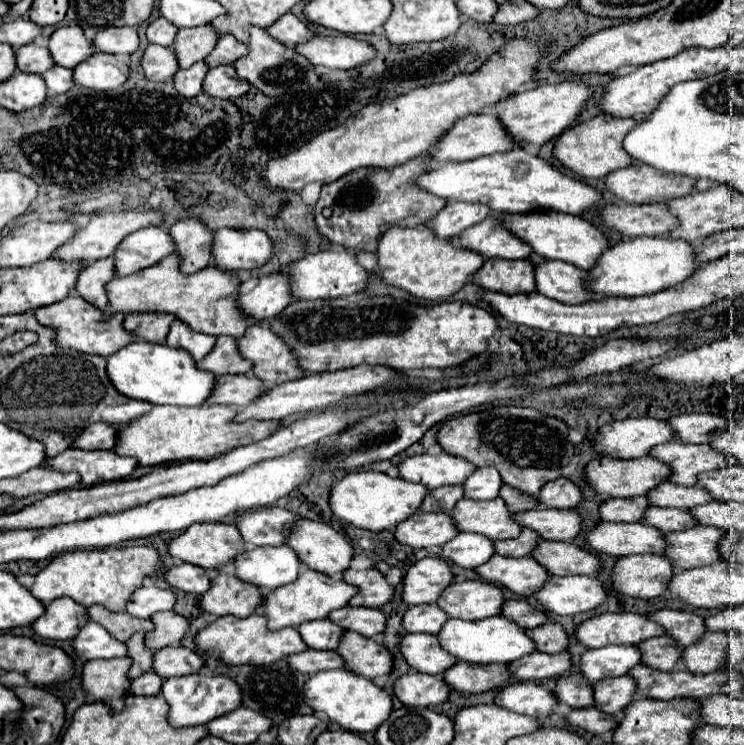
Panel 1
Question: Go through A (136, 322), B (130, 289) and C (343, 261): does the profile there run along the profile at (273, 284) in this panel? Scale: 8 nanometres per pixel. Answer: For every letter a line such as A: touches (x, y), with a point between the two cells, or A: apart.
A: apart
B: touches (237, 302)
C: touches (289, 283)

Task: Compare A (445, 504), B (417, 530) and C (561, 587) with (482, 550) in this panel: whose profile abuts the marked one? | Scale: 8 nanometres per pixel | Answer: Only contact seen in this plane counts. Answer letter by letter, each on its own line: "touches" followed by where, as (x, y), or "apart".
A: apart
B: touches (449, 540)
C: apart

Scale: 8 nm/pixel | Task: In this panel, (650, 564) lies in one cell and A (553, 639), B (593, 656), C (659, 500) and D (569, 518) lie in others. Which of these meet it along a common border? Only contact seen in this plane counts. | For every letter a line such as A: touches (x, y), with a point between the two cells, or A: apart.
A: apart
B: apart
C: apart
D: apart

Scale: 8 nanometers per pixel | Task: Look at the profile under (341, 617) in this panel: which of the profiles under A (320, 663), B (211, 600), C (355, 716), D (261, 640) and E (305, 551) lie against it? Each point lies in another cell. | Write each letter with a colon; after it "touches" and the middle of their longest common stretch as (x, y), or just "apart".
A: apart
B: apart
C: apart
D: apart
E: apart

